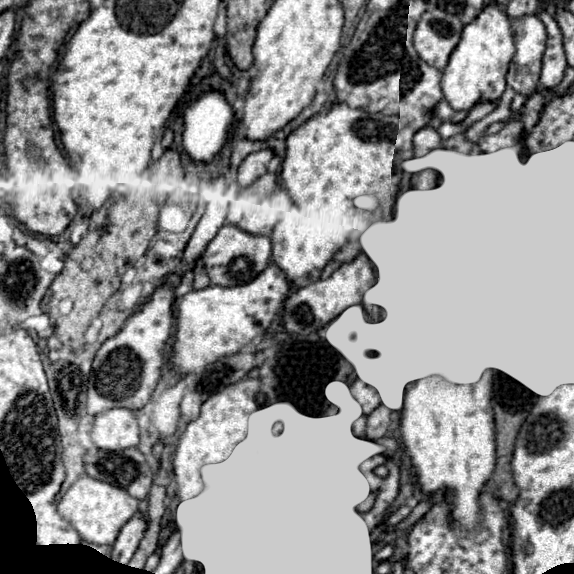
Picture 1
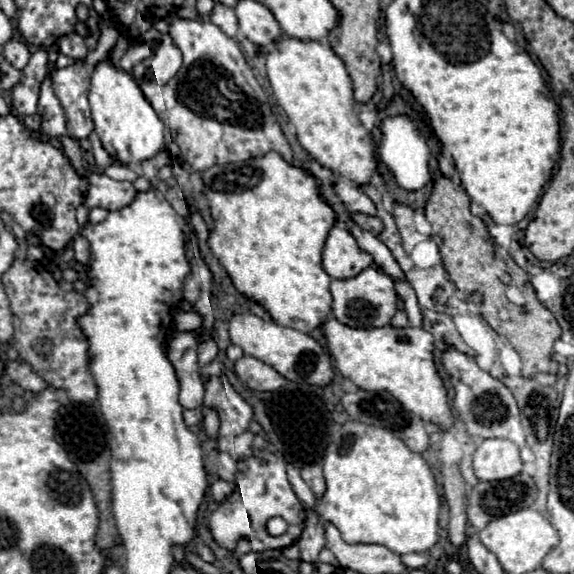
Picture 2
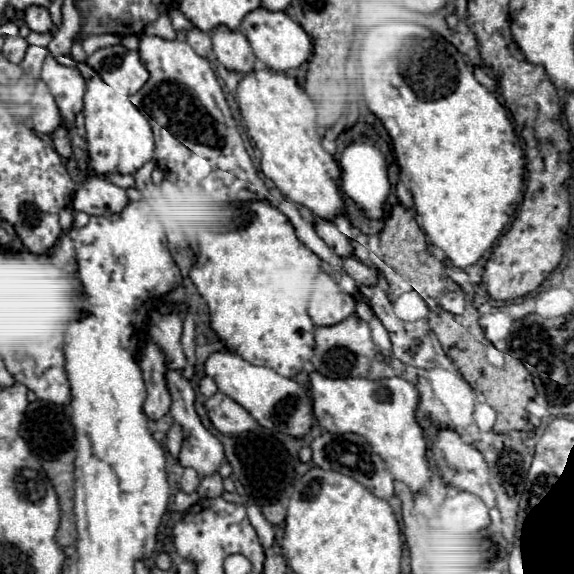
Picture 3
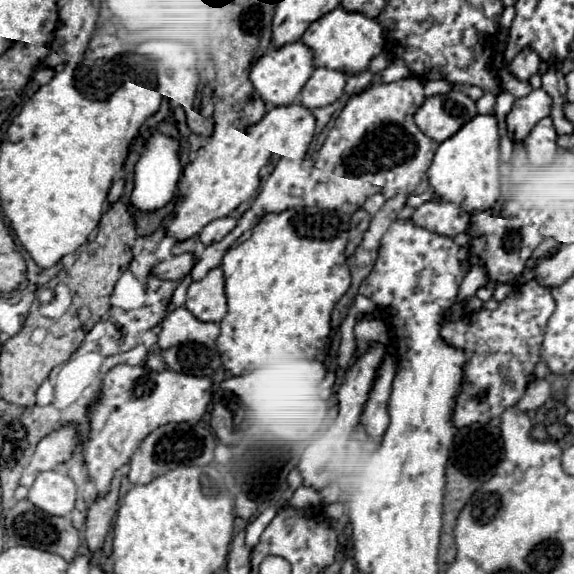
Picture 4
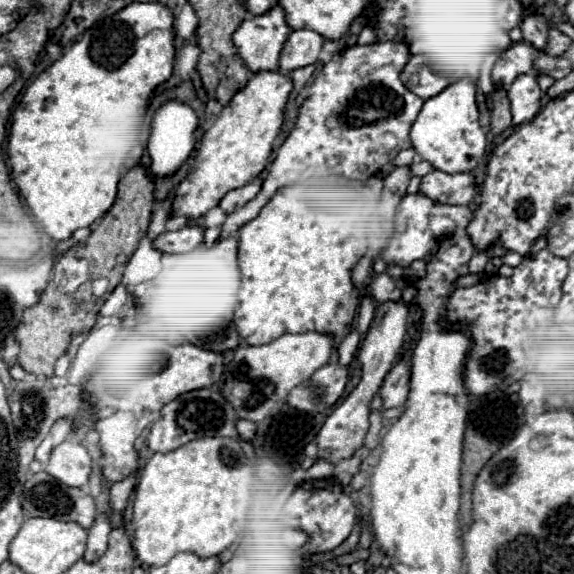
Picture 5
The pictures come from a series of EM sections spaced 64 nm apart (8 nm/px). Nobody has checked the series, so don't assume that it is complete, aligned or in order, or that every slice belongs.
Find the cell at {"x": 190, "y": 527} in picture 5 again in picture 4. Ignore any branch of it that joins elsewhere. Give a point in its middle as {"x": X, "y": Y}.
{"x": 178, "y": 529}

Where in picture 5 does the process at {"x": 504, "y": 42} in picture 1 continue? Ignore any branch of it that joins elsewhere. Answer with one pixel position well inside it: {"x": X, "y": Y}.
{"x": 447, "y": 134}

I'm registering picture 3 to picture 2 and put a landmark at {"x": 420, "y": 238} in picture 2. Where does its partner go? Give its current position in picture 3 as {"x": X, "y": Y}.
{"x": 404, "y": 290}

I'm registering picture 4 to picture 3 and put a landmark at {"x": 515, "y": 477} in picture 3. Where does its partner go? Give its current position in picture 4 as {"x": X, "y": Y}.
{"x": 6, "y": 454}

